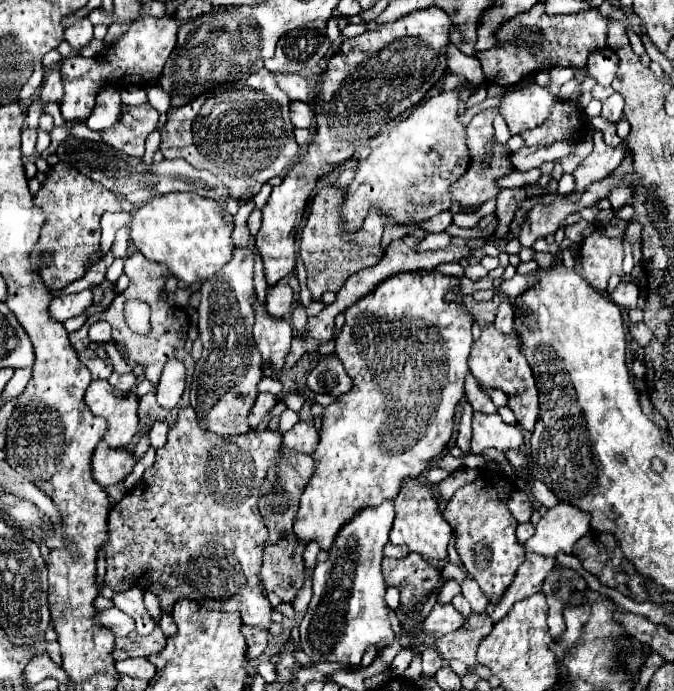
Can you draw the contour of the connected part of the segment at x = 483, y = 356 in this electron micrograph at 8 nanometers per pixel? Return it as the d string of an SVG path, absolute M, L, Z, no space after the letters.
M491 324L487 328L483 328L481 338L473 344L471 348L471 356L469 356L469 368L471 374L487 388L497 388L501 392L507 394L509 402L507 406L513 410L517 424L527 430L533 432L535 422L537 422L537 414L539 414L539 394L537 394L537 386L533 380L533 372L525 360L525 356L519 352L519 340L515 334L501 334L497 332L497 328Z

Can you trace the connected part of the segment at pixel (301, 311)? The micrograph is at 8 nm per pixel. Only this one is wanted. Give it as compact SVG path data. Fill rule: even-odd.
M297 304L297 306L293 308L293 314L291 314L291 322L293 322L293 328L295 328L299 334L303 334L303 330L306 330L307 313L301 304Z

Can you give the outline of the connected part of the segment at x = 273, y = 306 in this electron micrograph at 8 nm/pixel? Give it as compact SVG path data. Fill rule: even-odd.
M287 278L279 280L275 286L267 288L267 312L277 318L287 318L293 308L293 290Z

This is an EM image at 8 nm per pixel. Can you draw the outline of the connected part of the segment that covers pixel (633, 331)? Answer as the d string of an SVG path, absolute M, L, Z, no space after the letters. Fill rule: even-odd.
M639 322L639 324L629 324L629 334L631 334L631 338L633 338L639 346L647 346L649 340L653 338L651 330L649 330L643 322Z

